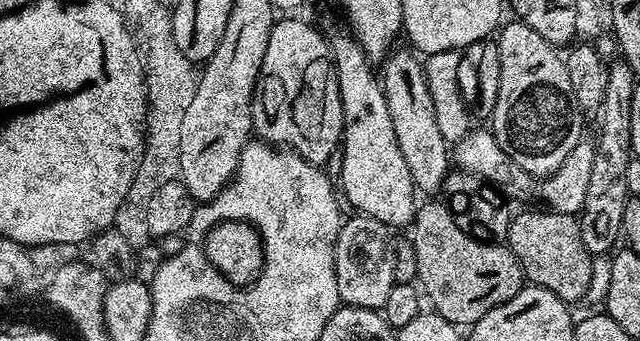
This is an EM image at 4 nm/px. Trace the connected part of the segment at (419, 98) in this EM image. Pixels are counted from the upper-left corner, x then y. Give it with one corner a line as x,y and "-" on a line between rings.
391,50
384,60
382,71
380,69
392,129
396,129
396,145
400,145
400,153
404,153
404,161
408,164
408,173
412,173
415,188
419,192
441,192
452,170
452,151
436,125
436,112
432,110
432,93
428,93
423,60
413,50
398,50

